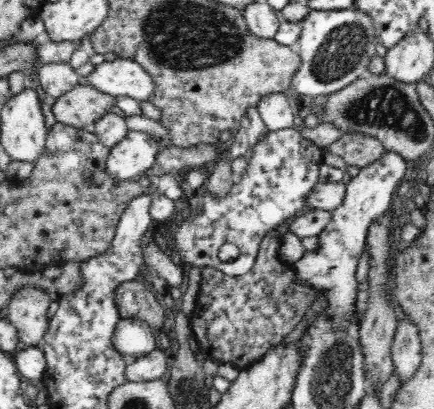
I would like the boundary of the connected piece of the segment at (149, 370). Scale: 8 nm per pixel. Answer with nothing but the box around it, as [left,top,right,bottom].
[125,349,166,382]

